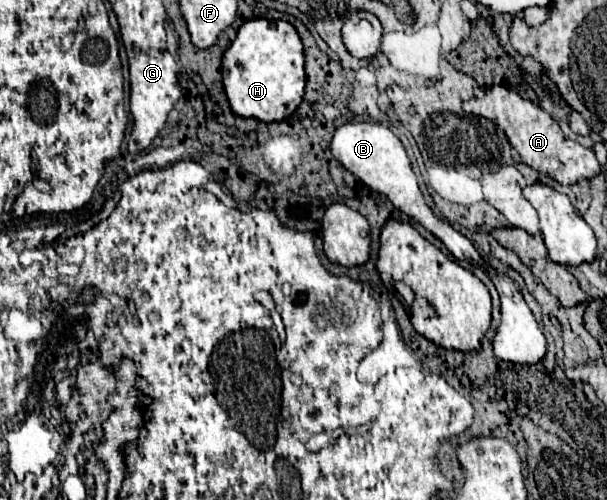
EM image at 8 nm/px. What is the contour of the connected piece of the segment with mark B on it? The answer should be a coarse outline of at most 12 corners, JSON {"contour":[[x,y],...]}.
{"contour":[[346,122],[334,158],[454,254],[480,266],[464,234],[434,216],[390,126]]}

